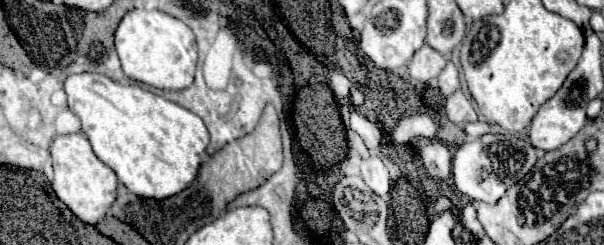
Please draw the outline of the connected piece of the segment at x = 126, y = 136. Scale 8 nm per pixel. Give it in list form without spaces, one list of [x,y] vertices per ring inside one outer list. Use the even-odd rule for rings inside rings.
[[[92,72],[72,74],[64,82],[64,90],[68,96],[68,108],[72,114],[78,116],[82,124],[82,132],[90,140],[94,154],[106,166],[110,166],[116,172],[118,180],[136,196],[146,196],[146,198],[156,198],[156,200],[174,196],[182,192],[182,188],[186,188],[190,180],[194,180],[194,176],[198,174],[198,168],[202,162],[200,156],[204,154],[210,136],[202,118],[196,116],[194,112],[150,90],[144,90],[136,84],[122,86],[114,82],[112,78],[108,78],[106,74],[92,74]]]

